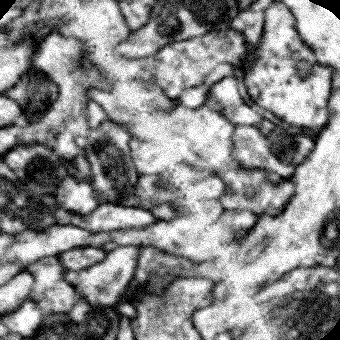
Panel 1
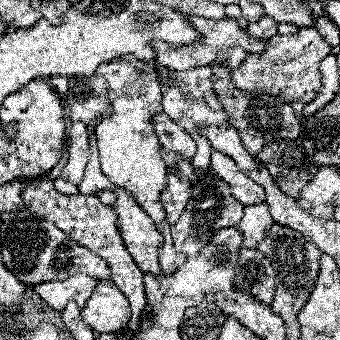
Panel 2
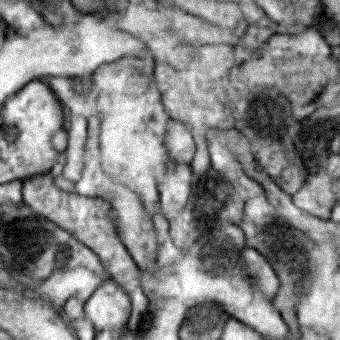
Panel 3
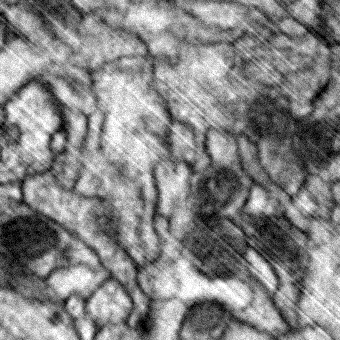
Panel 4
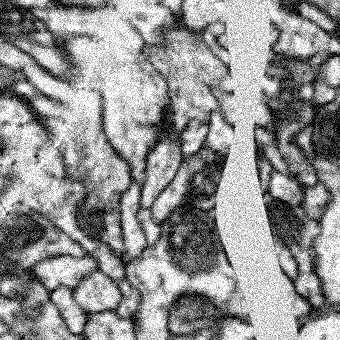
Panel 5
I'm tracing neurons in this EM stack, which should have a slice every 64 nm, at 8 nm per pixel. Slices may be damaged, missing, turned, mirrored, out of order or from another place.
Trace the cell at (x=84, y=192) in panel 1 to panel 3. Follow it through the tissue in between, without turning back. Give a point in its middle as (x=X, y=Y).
(x=258, y=211)

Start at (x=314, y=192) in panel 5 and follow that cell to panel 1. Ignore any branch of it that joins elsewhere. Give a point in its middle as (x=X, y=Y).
(x=51, y=294)

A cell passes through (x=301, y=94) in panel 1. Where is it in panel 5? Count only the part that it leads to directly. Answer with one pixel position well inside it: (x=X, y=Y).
(x=8, y=147)

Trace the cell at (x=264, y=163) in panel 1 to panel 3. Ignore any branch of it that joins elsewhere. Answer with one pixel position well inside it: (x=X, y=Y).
(x=81, y=95)

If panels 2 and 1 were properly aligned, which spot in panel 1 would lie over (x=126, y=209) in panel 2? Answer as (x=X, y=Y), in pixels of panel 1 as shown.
(x=165, y=106)

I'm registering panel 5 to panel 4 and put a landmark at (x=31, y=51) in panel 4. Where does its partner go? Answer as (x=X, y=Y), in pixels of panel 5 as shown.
(x=1, y=64)

